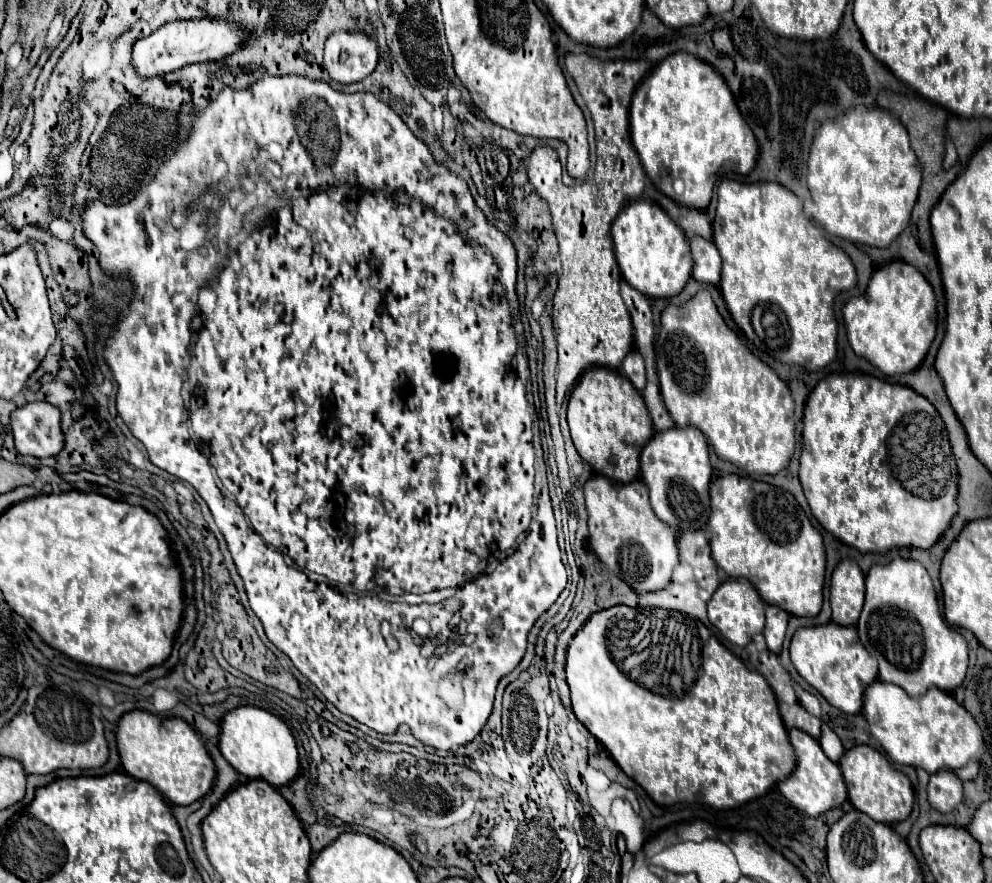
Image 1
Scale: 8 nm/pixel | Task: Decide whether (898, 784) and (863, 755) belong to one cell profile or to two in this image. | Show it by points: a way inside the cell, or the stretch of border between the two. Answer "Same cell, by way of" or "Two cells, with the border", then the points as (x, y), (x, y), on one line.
Same cell, by way of (884, 764)

